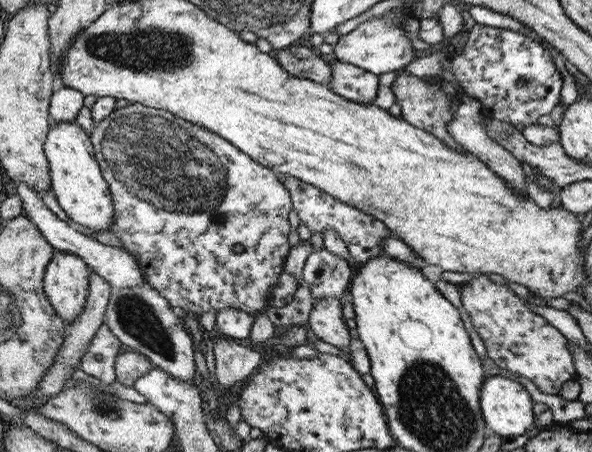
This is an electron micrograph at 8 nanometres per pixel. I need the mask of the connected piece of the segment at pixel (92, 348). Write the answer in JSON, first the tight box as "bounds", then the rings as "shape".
{"bounds":[81,322,122,384],"shape":[[[104,322],[89,343],[87,352],[82,356],[81,370],[103,380],[103,384],[112,383],[116,380],[114,364],[121,345],[122,342],[111,333]]]}

